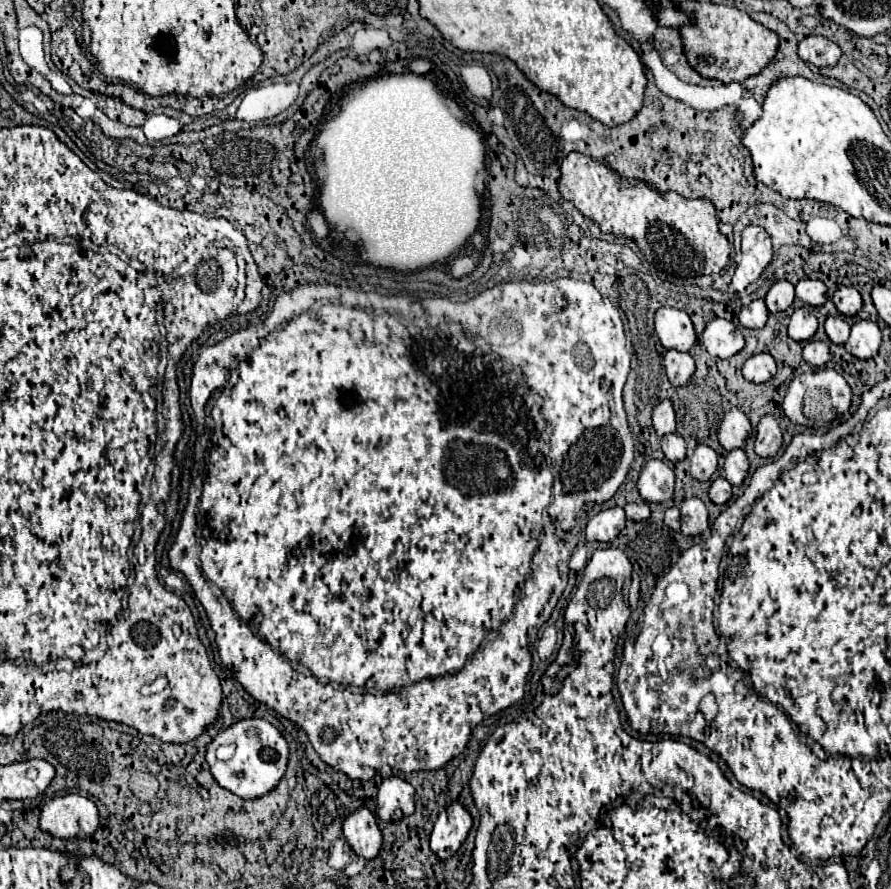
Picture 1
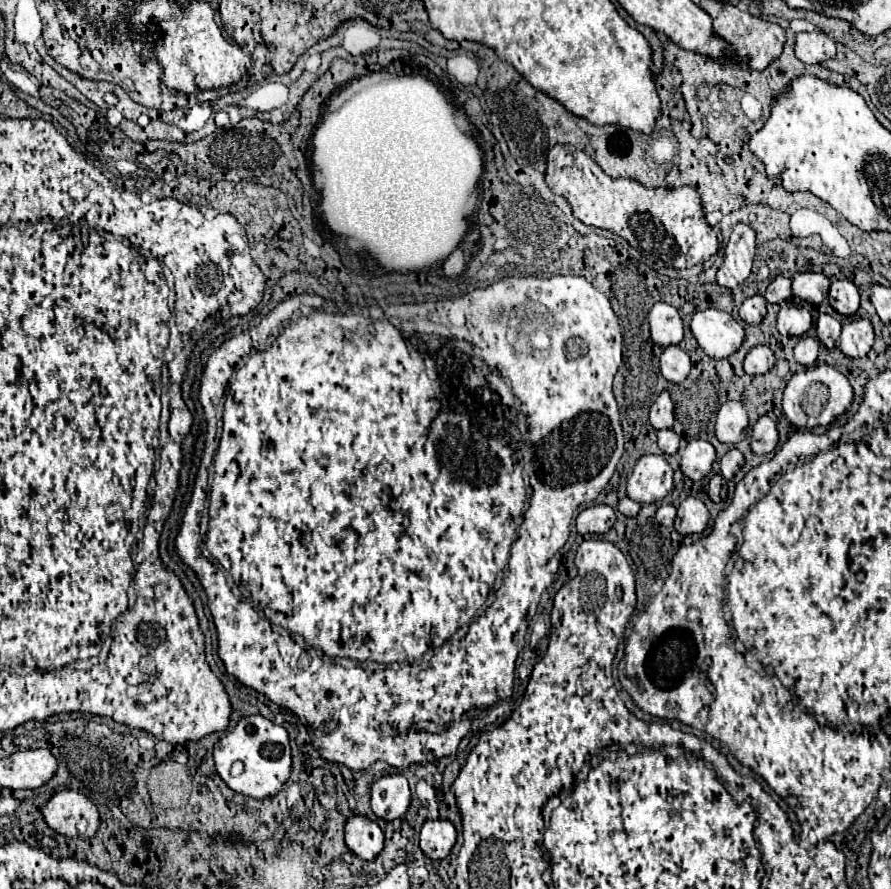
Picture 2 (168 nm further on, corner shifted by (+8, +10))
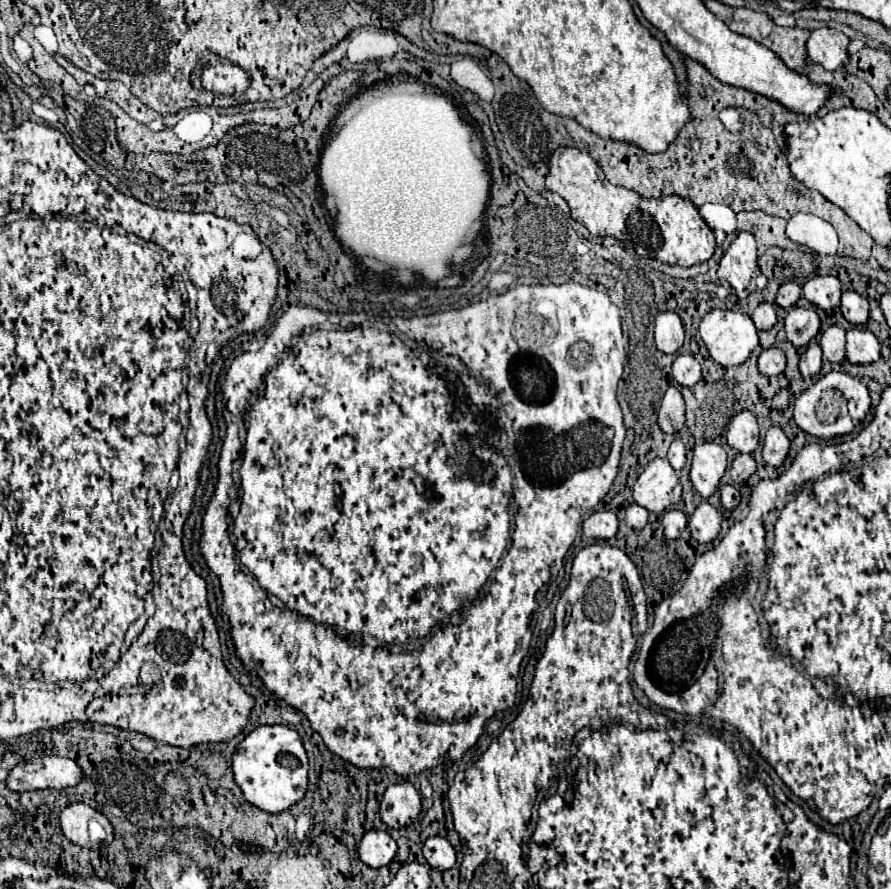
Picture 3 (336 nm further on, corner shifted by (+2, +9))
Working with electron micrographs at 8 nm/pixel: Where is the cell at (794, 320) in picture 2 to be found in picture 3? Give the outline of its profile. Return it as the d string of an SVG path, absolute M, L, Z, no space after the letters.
M793 308L785 318L787 340L801 348L807 346L819 332L821 320L813 308Z

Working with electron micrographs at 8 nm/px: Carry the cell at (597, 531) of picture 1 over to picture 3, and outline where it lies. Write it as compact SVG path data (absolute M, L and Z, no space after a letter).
M595 512L583 522L583 534L595 540L609 540L617 534L619 520L613 512Z

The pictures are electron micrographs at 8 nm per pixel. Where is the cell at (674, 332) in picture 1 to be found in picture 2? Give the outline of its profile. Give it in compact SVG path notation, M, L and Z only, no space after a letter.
M655 303L647 319L649 319L653 343L667 347L667 345L677 345L683 339L683 321L673 305Z

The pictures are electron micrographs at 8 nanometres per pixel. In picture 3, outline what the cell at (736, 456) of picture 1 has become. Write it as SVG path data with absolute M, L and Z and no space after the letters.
M737 454L737 458L733 460L731 466L731 478L735 484L743 484L749 480L749 476L755 472L757 464L755 458L751 454Z

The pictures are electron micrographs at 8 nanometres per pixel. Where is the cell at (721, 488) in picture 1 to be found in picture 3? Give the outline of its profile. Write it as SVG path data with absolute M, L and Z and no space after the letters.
M723 486L721 488L721 504L723 504L723 508L733 510L733 508L739 506L739 502L741 502L741 494L739 494L739 490L735 486Z

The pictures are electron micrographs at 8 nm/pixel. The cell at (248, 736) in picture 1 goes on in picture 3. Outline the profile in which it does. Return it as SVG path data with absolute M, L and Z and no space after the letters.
M259 726L237 746L233 756L233 774L235 782L243 790L243 796L249 804L271 812L281 814L293 804L301 802L307 792L307 770L309 760L301 744L299 734L289 726Z

